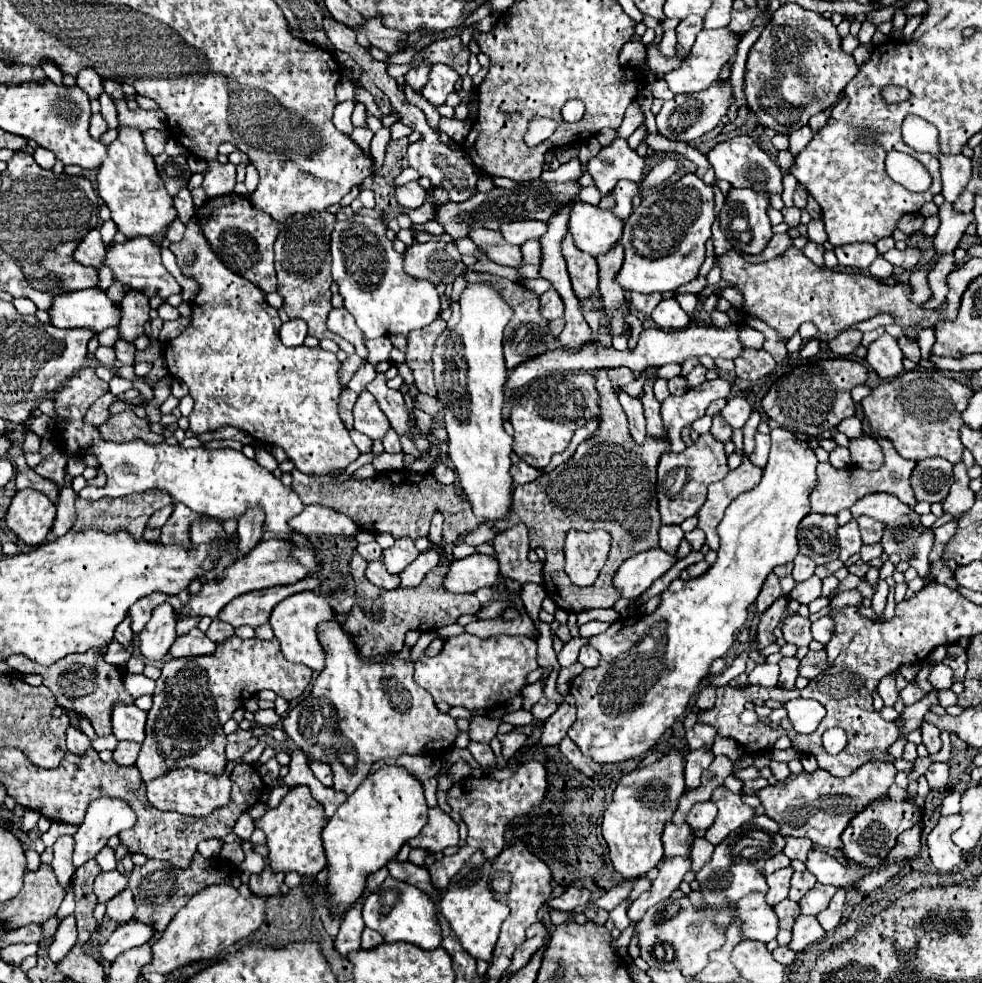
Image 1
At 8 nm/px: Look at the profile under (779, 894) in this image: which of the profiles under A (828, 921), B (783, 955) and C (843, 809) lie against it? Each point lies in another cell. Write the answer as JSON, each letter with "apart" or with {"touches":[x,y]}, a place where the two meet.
{"A":"apart","B":"apart","C":"apart"}

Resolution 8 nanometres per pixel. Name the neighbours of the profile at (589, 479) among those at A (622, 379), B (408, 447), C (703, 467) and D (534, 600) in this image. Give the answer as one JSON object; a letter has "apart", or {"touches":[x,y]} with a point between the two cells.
{"A":{"touches":[609,379]},"B":"apart","C":{"touches":[656,487]},"D":{"touches":[545,589]}}

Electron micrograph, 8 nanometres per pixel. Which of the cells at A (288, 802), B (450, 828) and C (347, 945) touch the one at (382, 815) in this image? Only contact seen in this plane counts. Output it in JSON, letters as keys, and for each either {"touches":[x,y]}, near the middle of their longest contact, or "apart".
{"A":{"touches":[322,844]},"B":{"touches":[422,828]},"C":{"touches":[351,907]}}

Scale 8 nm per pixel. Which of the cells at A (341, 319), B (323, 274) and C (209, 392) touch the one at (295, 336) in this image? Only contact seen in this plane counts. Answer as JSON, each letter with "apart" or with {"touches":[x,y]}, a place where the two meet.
{"A":"apart","B":{"touches":[304,321]},"C":{"touches":[283,343]}}

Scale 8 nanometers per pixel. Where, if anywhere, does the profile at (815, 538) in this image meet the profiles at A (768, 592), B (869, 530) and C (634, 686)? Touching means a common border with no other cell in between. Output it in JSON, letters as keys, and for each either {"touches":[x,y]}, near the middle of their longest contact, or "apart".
{"A":"apart","B":"apart","C":{"touches":[797,531]}}

